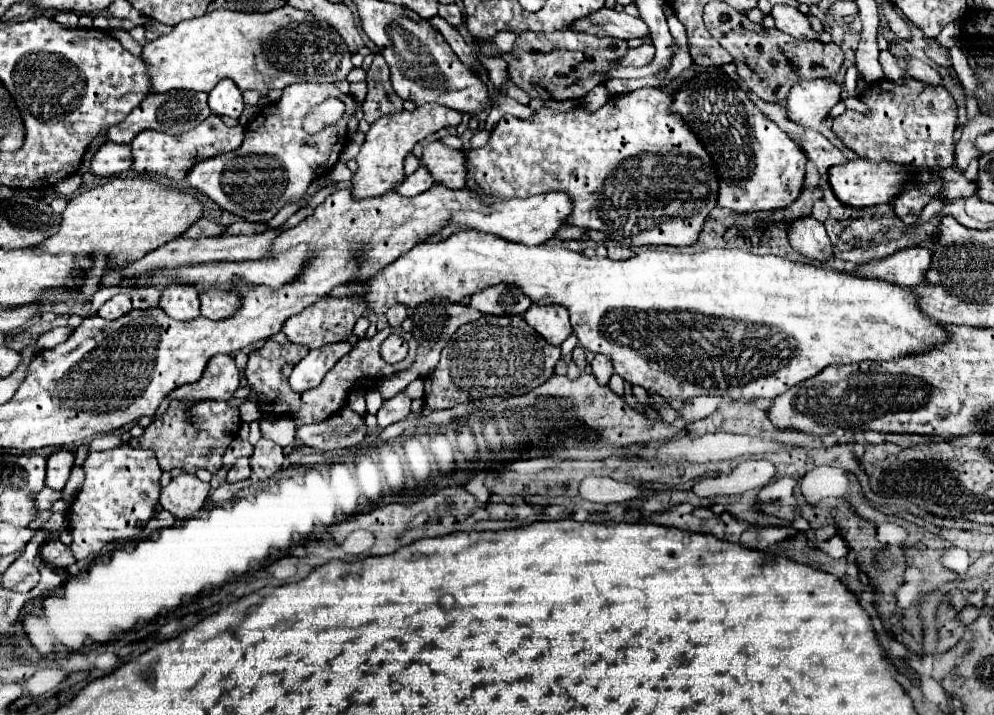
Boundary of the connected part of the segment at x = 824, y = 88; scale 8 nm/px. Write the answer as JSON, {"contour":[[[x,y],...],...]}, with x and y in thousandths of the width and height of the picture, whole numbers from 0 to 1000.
{"contour":[[[836,110],[804,113],[792,136],[792,161],[810,180],[824,180],[834,152],[846,141],[846,122]]]}

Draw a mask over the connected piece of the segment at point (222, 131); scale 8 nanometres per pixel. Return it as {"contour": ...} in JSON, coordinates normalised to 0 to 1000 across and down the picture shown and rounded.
{"contour":[[[210,161],[202,175],[182,189],[168,189],[168,186],[158,186],[154,180],[146,180],[138,186],[138,192],[134,192],[132,197],[134,239],[140,245],[164,248],[176,259],[176,256],[182,256],[188,239],[194,236],[194,231],[198,231],[200,225],[236,211],[244,200],[244,192],[246,192],[246,180],[242,175],[228,178],[218,161]]]}

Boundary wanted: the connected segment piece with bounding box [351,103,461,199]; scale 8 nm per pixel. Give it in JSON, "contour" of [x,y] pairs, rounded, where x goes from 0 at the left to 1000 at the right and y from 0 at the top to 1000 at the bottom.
{"contour":[[[440,144],[424,147],[415,158],[403,155],[397,161],[385,161],[381,164],[373,180],[369,183],[367,200],[363,203],[361,217],[357,220],[359,225],[359,239],[353,248],[353,267],[357,278],[367,278],[367,276],[379,276],[395,264],[397,256],[405,253],[405,225],[409,214],[413,214],[415,203],[434,186],[442,183],[444,178],[452,175],[462,175],[464,172],[464,158],[458,152],[448,152]]]}

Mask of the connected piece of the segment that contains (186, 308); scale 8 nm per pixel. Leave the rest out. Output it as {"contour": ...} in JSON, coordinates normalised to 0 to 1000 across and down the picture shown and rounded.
{"contour":[[[168,399],[162,410],[160,429],[174,446],[196,446],[200,443],[200,418],[194,399]]]}

